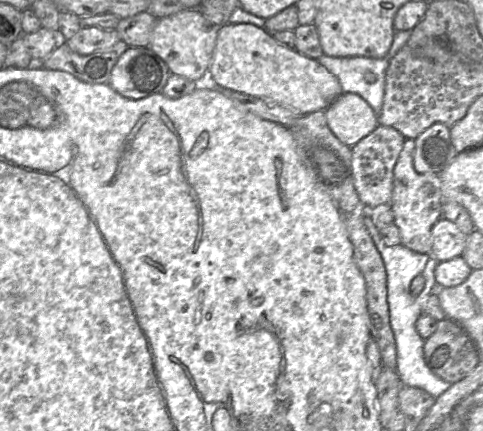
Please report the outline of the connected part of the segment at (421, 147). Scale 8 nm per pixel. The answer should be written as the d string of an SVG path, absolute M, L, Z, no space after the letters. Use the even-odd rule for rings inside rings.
M434 123L415 141L413 165L420 173L440 174L457 154L450 140L449 128L441 123Z

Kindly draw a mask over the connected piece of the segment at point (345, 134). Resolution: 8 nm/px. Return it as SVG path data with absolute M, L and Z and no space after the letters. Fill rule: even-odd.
M343 92L325 109L325 118L331 132L349 147L378 125L378 117L371 106L358 94L350 92Z

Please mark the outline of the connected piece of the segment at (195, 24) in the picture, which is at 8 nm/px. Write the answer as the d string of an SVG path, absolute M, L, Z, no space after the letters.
M197 8L184 9L157 19L150 35L149 48L168 66L171 74L200 83L208 77L219 27L212 25Z

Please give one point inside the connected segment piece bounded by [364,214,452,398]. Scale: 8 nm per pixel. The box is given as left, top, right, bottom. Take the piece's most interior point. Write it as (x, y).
(402, 265)

